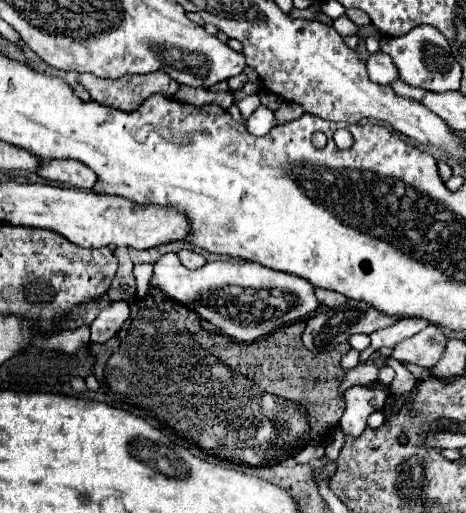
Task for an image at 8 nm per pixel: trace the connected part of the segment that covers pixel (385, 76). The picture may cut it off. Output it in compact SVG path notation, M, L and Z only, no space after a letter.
M378 50L376 54L370 54L366 58L366 68L368 68L368 76L370 76L370 80L374 80L374 84L390 84L390 82L398 80L398 70L394 68L390 56L386 56L382 50Z

